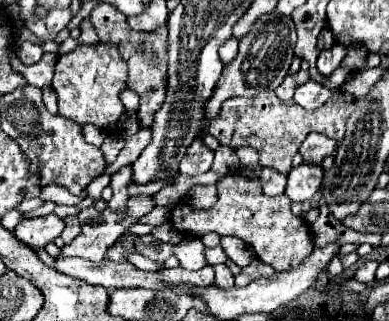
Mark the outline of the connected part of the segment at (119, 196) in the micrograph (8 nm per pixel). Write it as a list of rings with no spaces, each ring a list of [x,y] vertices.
[[[125,165],[125,167],[121,167],[117,173],[113,173],[113,177],[111,177],[113,199],[109,201],[109,207],[111,207],[111,209],[121,209],[121,205],[125,205],[125,201],[129,199],[127,187],[129,187],[131,183],[135,183],[131,165]]]

